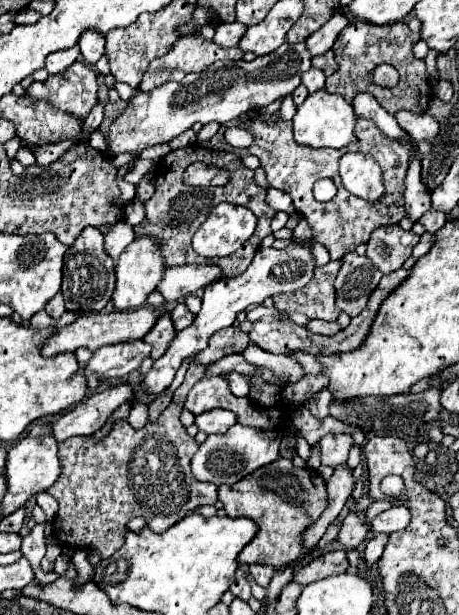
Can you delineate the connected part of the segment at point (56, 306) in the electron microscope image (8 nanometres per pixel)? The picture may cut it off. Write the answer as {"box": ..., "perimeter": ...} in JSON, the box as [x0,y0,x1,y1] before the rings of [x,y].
{"box":[46,293,66,321],"perimeter":[[[56,293],[56,297],[50,299],[48,305],[46,305],[46,313],[48,313],[52,319],[58,321],[64,311],[66,311],[66,307],[64,307],[64,297],[62,297],[62,293]]]}

